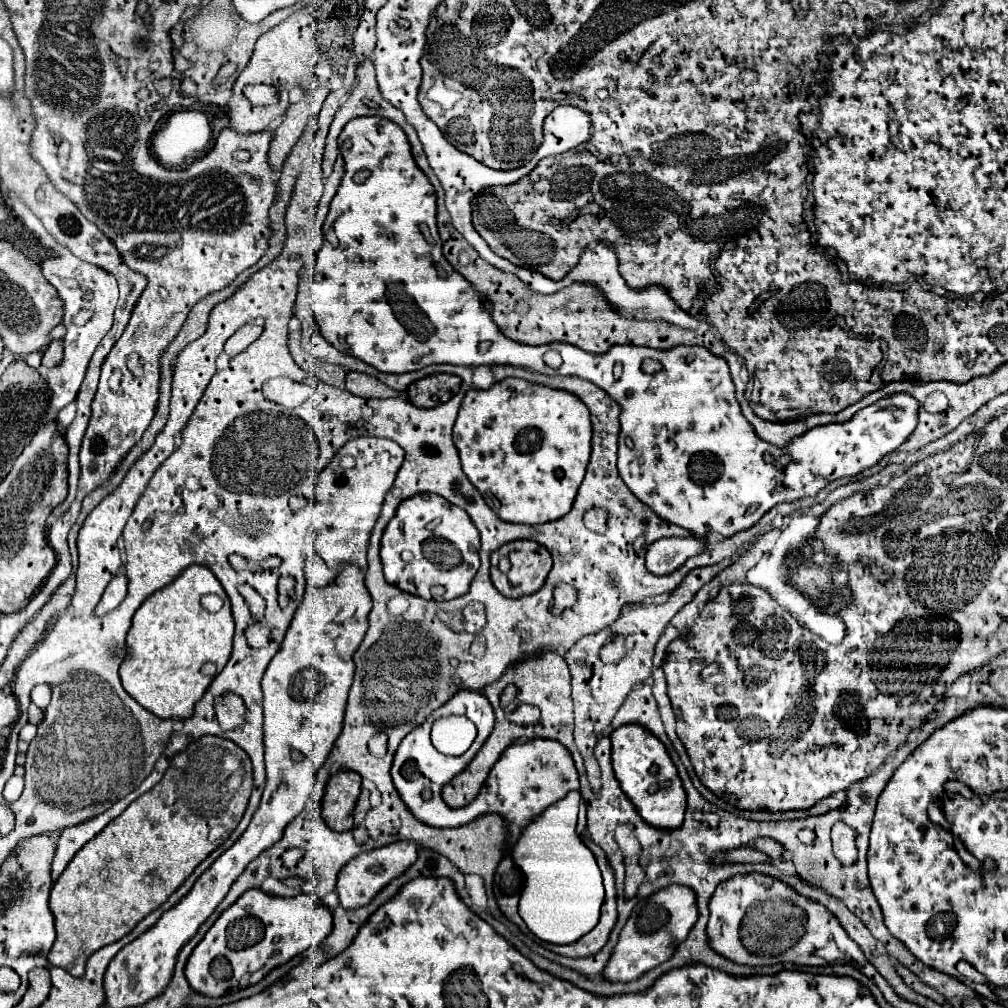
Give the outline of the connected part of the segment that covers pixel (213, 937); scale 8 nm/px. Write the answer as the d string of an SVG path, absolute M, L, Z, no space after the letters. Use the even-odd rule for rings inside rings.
M251 888L219 916L205 938L193 948L185 966L185 976L193 990L217 998L231 988L257 984L273 968L289 962L299 952L321 944L331 928L331 910L313 894L301 892L293 898L283 898Z

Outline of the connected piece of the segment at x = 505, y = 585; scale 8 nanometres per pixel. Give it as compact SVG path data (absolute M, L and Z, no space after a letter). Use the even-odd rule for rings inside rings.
M531 540L509 542L491 554L493 586L507 598L521 598L537 592L543 586L549 570L549 552ZM501 556L505 556L511 564L507 572L501 572L497 568Z

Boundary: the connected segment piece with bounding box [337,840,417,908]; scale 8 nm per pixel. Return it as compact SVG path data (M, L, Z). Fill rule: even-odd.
M411 840L393 842L389 846L381 846L377 850L363 852L347 862L347 866L339 872L337 878L337 894L343 908L361 908L367 906L391 880L401 876L413 862L417 860L417 844Z

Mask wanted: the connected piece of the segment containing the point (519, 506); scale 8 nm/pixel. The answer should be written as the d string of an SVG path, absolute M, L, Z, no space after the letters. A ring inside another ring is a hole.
M507 378L489 390L469 390L465 394L455 420L453 440L465 476L501 520L515 524L545 524L559 520L573 506L591 454L591 420L587 406L569 392Z

